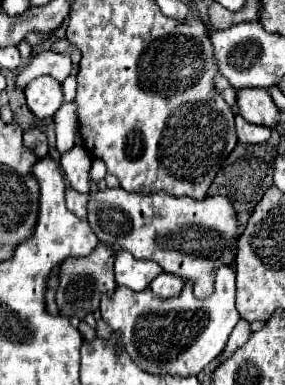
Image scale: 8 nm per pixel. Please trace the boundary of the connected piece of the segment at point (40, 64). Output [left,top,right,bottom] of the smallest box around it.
[17,51,71,89]

